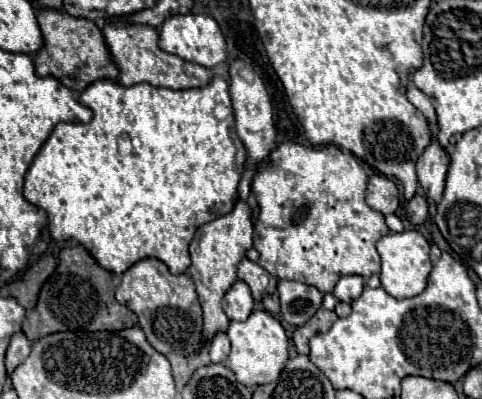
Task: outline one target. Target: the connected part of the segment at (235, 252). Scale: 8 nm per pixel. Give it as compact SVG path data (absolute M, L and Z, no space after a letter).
M235 199L233 211L227 215L209 221L201 225L189 245L191 253L191 267L189 275L195 281L197 295L203 307L203 333L207 341L221 329L225 331L229 327L229 319L221 307L221 299L227 293L227 289L237 281L237 265L245 257L245 251L253 247L253 223L251 223L251 207L247 201Z

